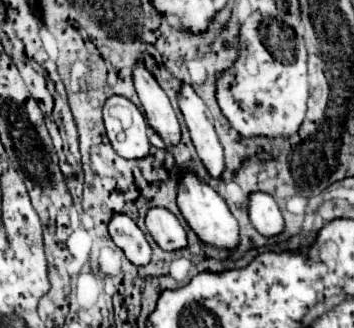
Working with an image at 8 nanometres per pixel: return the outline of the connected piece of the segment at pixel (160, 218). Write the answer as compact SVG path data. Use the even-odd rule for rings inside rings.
M153 207L149 209L147 217L147 231L157 241L157 245L165 251L175 251L187 245L187 233L179 219L165 207Z

